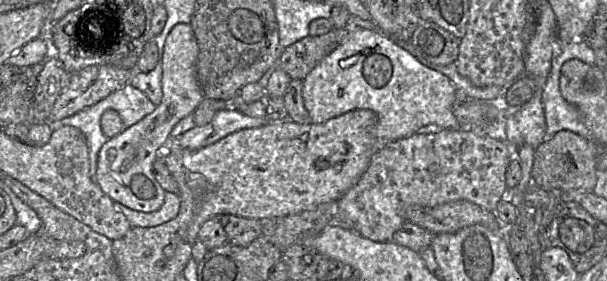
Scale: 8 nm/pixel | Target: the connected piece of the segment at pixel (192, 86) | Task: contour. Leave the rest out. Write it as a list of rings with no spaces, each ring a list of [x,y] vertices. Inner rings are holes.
[[[190,24],[175,25],[168,34],[162,55],[162,100],[156,109],[142,120],[124,129],[117,136],[109,139],[98,154],[97,169],[94,180],[101,190],[114,202],[120,203],[132,210],[150,213],[160,209],[164,202],[165,191],[153,175],[153,164],[164,149],[174,126],[186,116],[193,114],[204,95],[196,77],[198,45]]]

